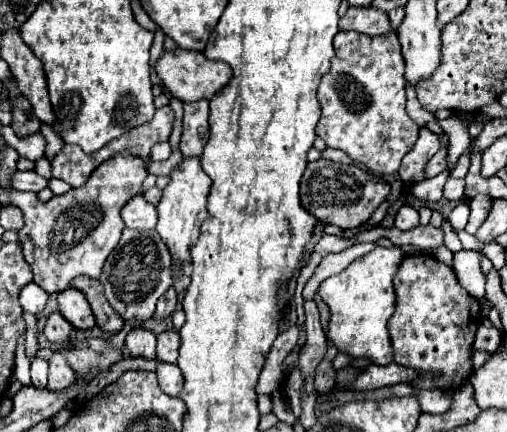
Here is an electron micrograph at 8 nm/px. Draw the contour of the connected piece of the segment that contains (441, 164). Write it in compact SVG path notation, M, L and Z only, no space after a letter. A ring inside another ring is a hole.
M441 148L437 154L429 160L429 164L427 164L427 168L425 168L425 178L433 178L433 176L437 176L439 172L443 172L443 170L447 170L447 148Z

